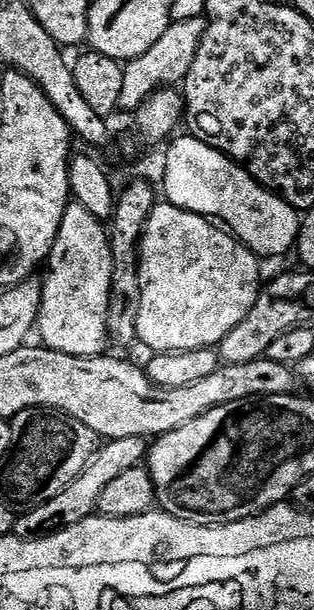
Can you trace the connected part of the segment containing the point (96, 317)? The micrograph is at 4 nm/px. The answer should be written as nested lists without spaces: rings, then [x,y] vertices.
[[[69,203],[66,214],[62,214],[62,226],[58,226],[58,238],[54,242],[52,252],[48,255],[46,261],[46,269],[48,268],[48,277],[43,277],[42,302],[40,303],[40,319],[38,321],[38,336],[42,339],[43,347],[61,352],[62,354],[70,354],[71,356],[98,356],[105,351],[104,348],[110,344],[108,334],[108,303],[110,302],[110,274],[112,273],[112,255],[110,254],[110,242],[108,241],[108,228],[98,218],[94,218],[94,214],[90,214],[90,210],[86,210],[78,203]]]

